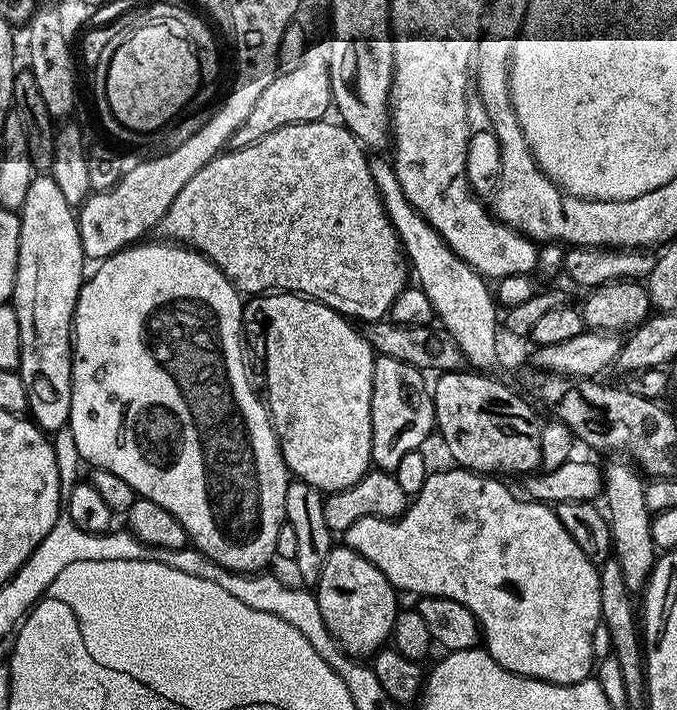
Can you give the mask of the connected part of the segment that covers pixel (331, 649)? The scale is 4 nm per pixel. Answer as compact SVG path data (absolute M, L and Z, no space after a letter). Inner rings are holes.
M227 570L226 576L230 576L230 578L220 578L214 582L222 586L228 594L234 595L234 598L246 605L247 608L268 612L279 620L287 622L288 625L294 626L314 646L314 650L326 658L326 662L329 662L331 668L338 673L340 656L344 650L329 634L328 627L322 620L321 611L318 609L316 597L309 589L301 588L302 590L300 590L286 586L280 579L270 575L270 572L236 573Z

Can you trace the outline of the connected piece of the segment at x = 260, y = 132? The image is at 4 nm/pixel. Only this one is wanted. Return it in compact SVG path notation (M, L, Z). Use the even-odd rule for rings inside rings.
M309 43L302 54L302 62L294 66L294 70L280 72L273 76L270 86L262 90L258 102L254 102L254 110L246 117L246 122L238 126L232 135L232 148L244 148L247 144L266 138L266 134L274 134L282 126L291 124L309 124L315 120L323 120L333 107L332 87L328 73L328 50L323 43Z

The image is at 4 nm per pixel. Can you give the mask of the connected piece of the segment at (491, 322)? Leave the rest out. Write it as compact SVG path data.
M369 155L368 165L370 178L374 178L374 186L384 204L384 212L400 240L407 263L414 273L415 283L430 298L436 310L435 319L441 320L439 323L442 328L454 337L463 359L473 369L495 369L500 314L498 316L496 312L498 304L489 281L475 272L469 264L462 262L462 258L458 258L458 254L454 254L454 250L446 246L442 234L438 234L438 230L434 230L434 226L430 226L430 222L426 222L426 218L422 218L422 214L414 210L414 206L410 206L410 198L402 194L402 184L398 182L394 166L387 155Z

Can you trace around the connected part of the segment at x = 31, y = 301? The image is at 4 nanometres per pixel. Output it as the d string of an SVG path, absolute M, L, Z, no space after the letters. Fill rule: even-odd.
M48 174L33 175L30 190L26 190L26 202L18 210L20 233L18 234L18 262L14 290L10 301L18 314L20 331L20 366L18 375L26 397L31 419L45 434L53 434L59 428L68 428L68 415L72 401L72 319L76 317L76 303L80 288L86 279L86 261L82 250L82 238L76 221L74 205L66 202L62 190Z

